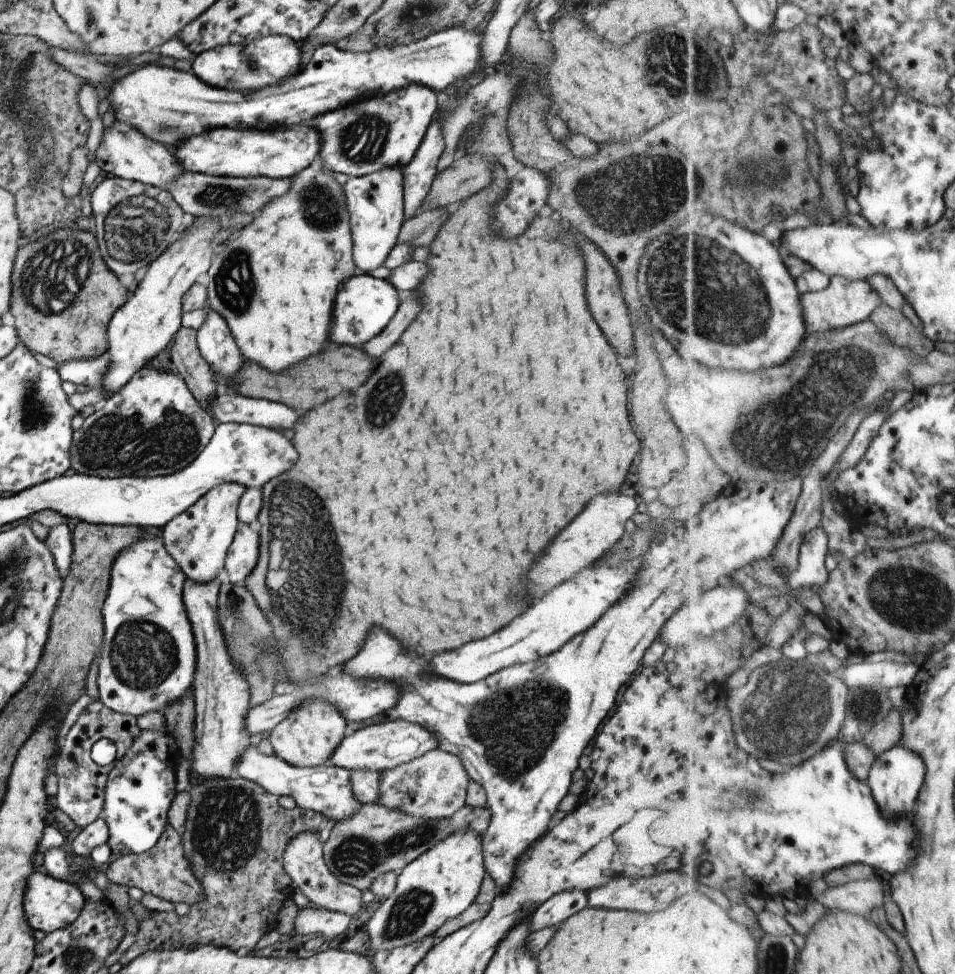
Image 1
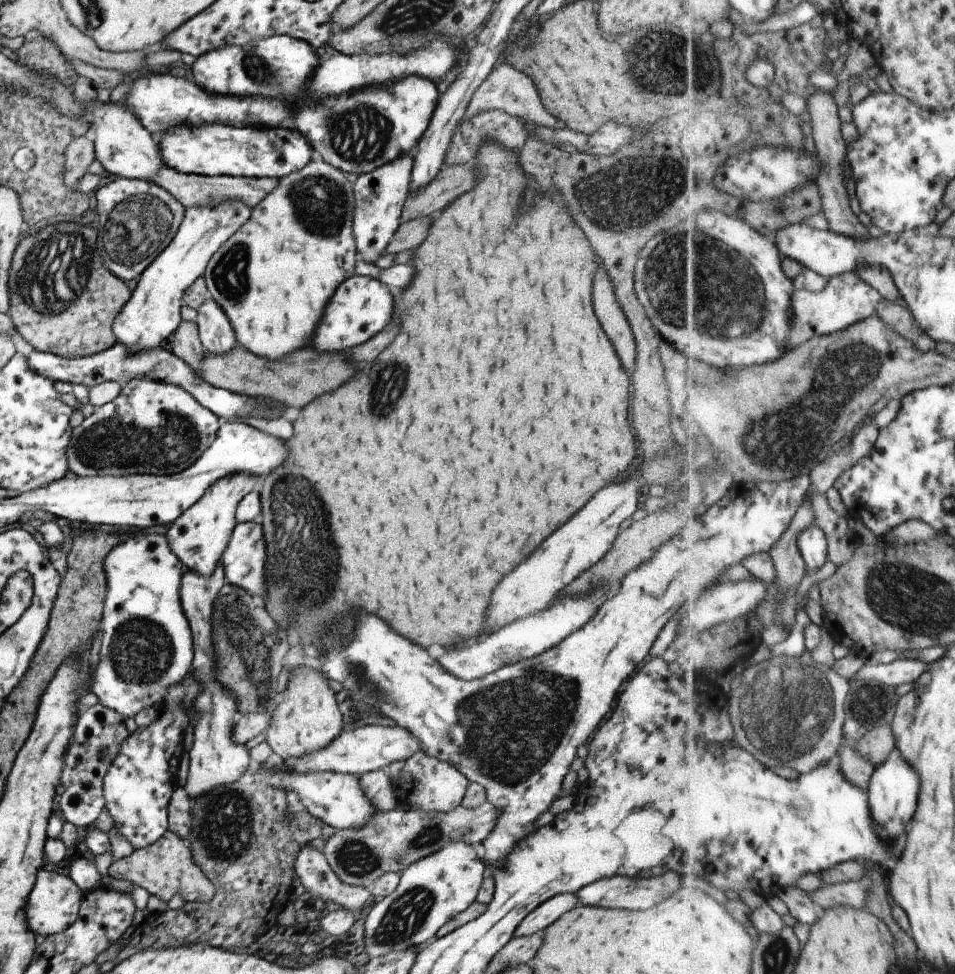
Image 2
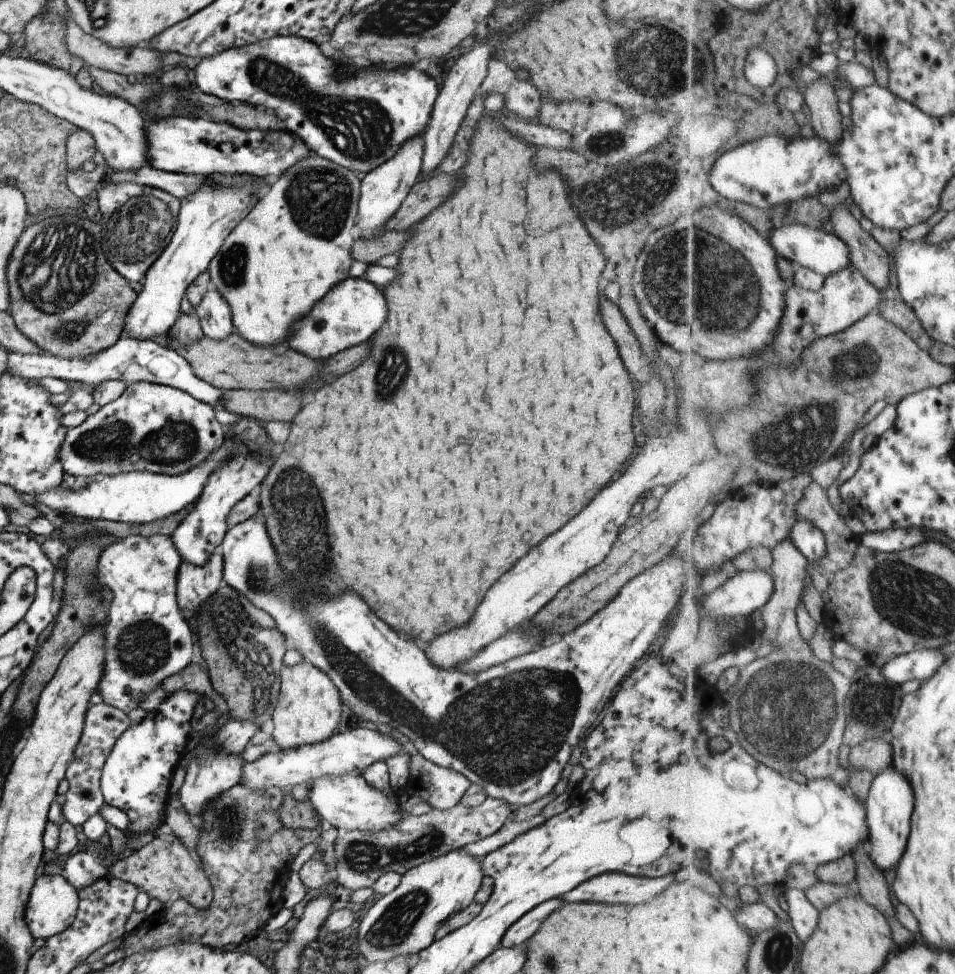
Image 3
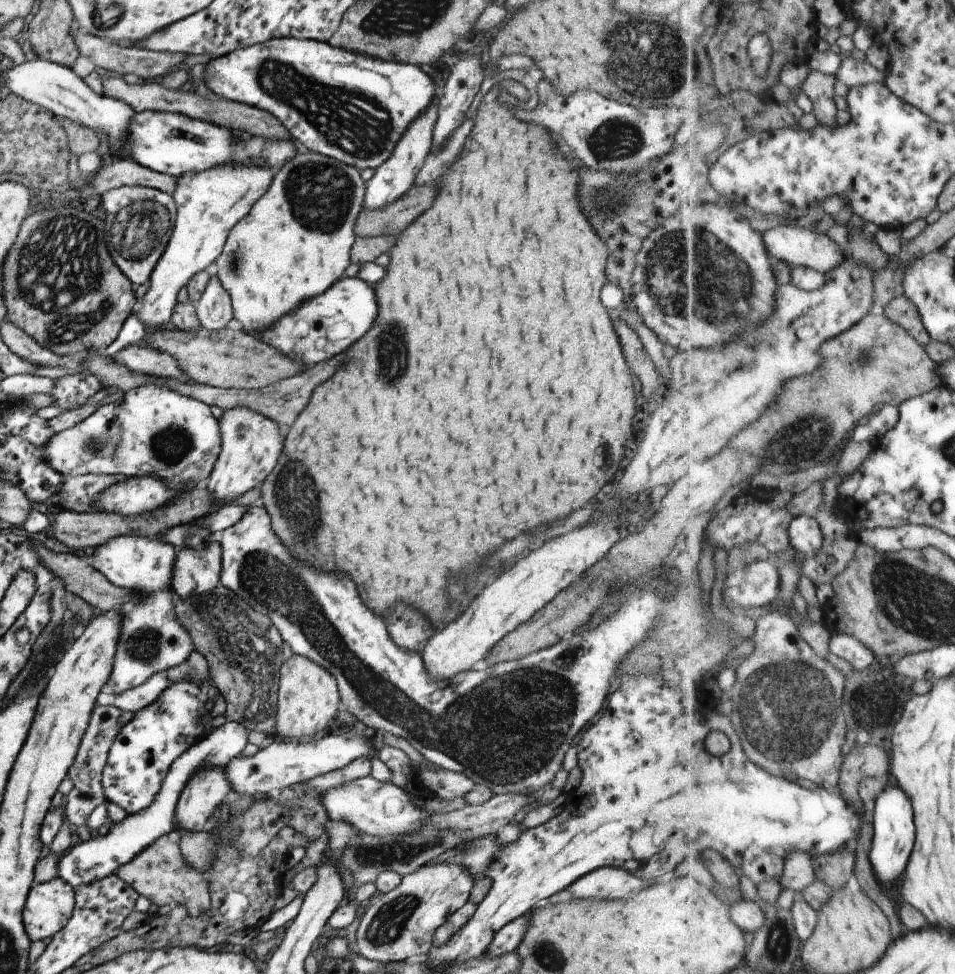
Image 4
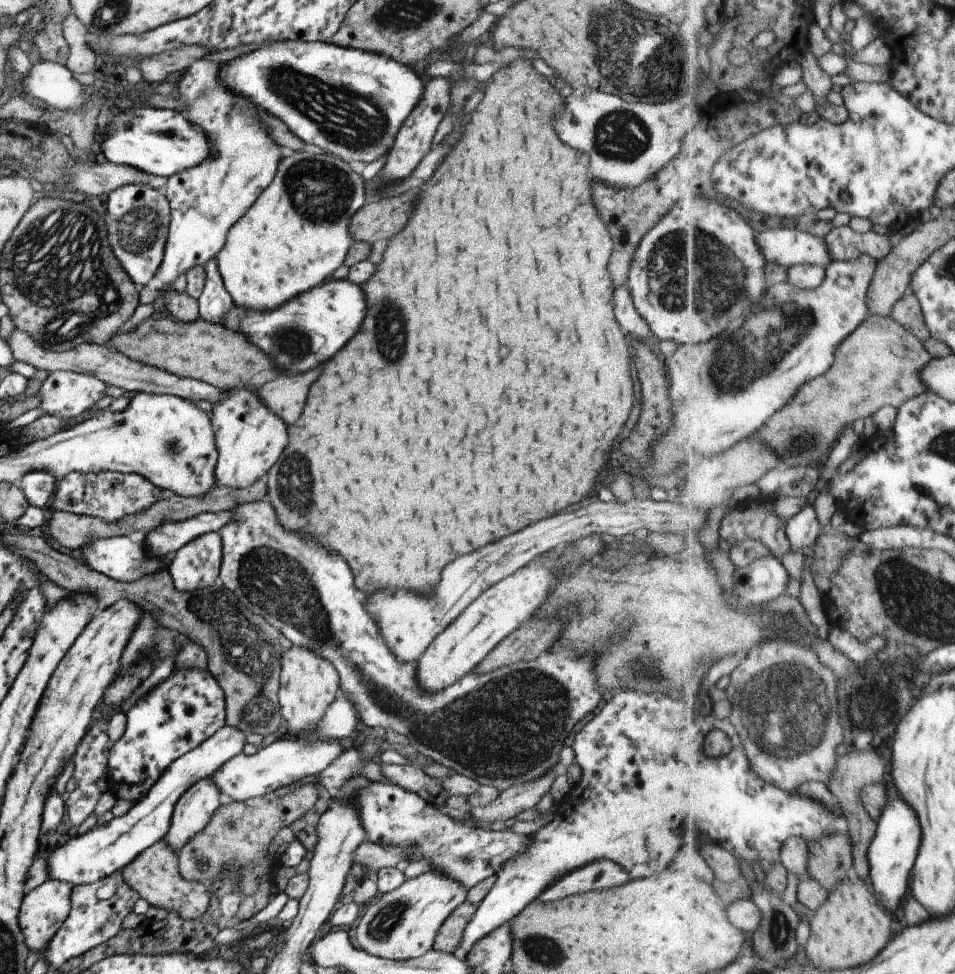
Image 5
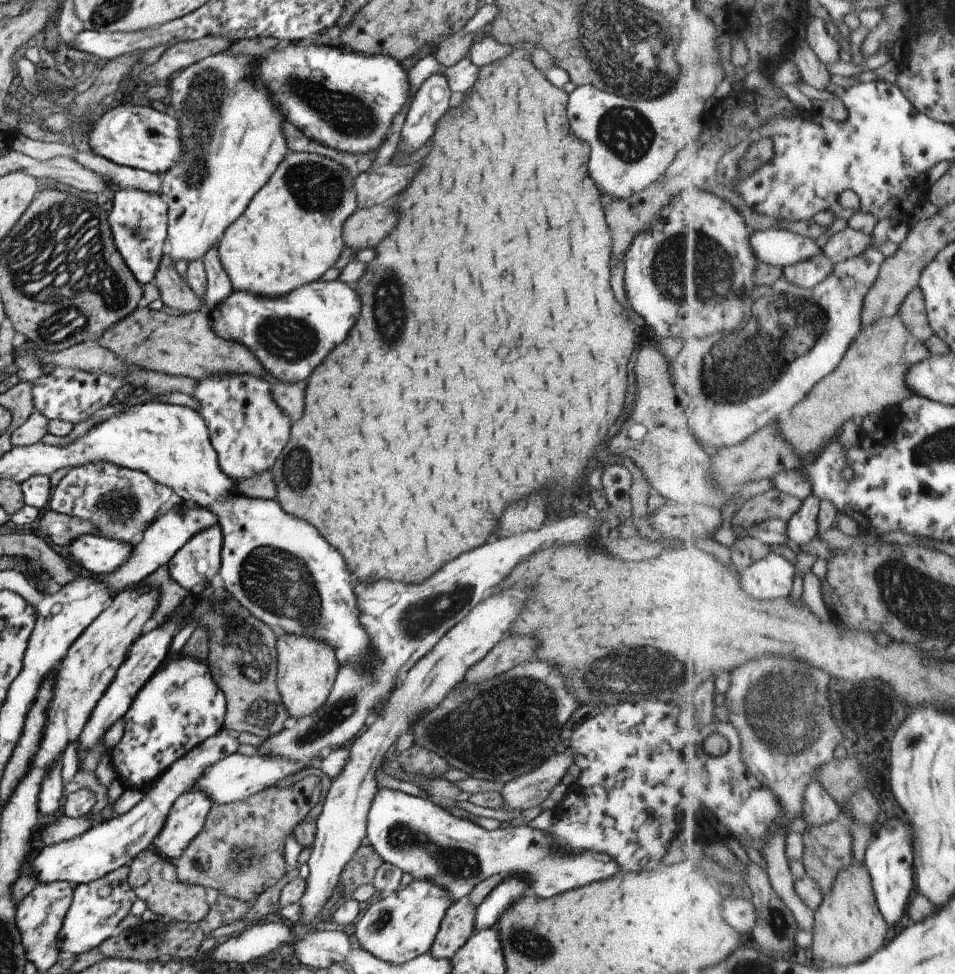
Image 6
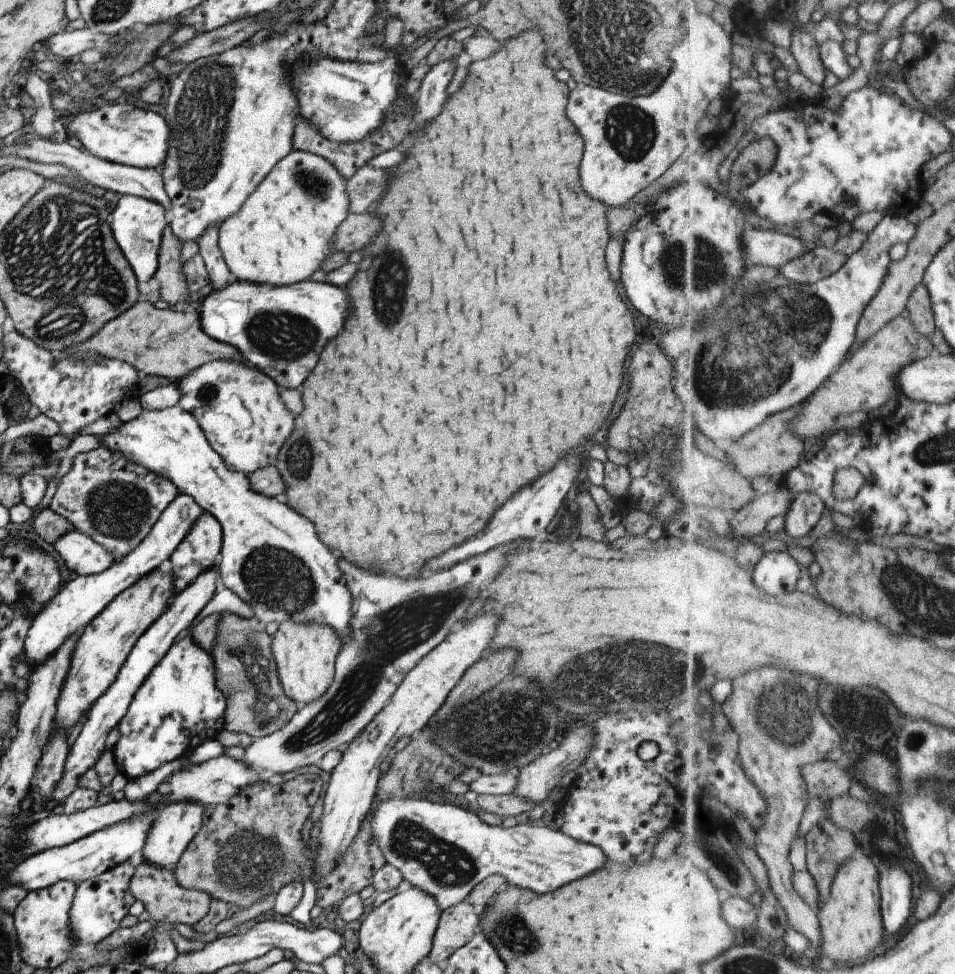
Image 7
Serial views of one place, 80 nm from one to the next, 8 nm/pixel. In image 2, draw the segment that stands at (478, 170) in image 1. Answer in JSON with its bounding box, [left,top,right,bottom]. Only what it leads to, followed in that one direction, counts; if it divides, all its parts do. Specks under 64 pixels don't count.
[400,165,476,223]

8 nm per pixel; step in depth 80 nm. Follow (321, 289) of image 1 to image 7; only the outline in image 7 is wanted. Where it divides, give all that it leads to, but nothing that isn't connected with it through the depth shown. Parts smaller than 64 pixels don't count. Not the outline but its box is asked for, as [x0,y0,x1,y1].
[218,150,350,286]

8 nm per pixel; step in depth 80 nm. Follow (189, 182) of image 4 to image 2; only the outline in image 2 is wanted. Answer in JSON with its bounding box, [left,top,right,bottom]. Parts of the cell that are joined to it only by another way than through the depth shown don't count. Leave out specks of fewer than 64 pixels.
[112,200,251,350]

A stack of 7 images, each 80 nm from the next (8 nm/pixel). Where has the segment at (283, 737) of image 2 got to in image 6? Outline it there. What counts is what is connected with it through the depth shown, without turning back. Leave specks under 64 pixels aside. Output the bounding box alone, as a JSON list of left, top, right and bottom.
[277,633,339,720]

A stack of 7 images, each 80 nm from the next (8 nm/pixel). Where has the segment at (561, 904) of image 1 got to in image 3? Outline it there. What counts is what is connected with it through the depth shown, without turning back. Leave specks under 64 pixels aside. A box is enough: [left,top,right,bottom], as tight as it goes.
[501,900,560,948]

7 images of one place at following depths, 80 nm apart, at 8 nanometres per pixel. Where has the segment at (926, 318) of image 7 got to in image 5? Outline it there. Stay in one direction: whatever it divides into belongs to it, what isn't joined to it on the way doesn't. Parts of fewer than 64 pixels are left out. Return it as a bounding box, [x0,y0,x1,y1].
[892,288,933,342]

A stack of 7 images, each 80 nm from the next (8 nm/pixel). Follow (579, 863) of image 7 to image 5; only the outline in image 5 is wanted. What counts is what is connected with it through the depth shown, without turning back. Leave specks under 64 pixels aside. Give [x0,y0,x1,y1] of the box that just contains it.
[353,781,630,903]

